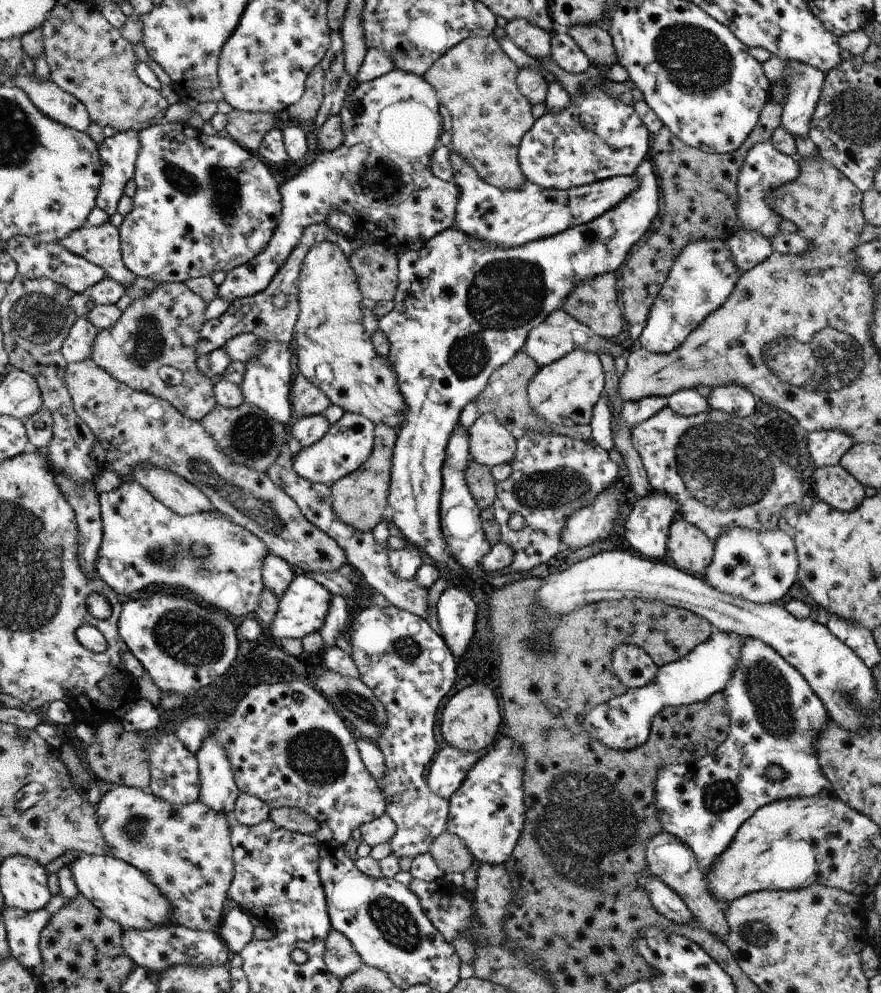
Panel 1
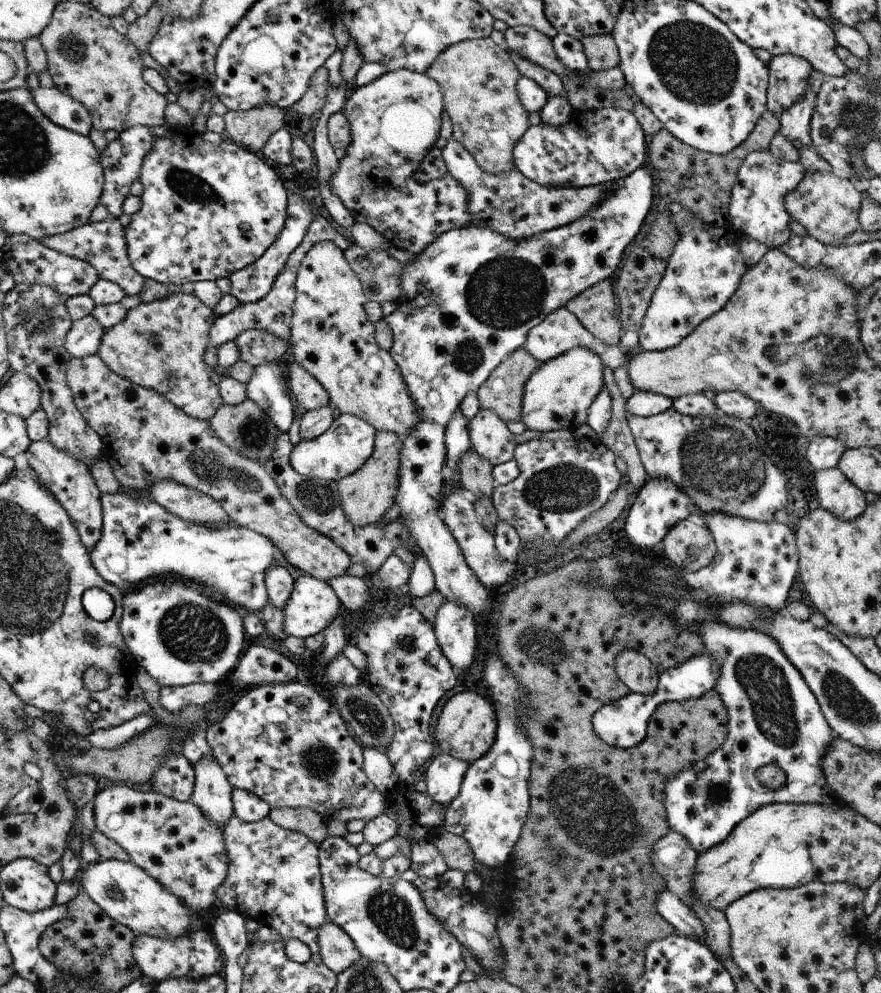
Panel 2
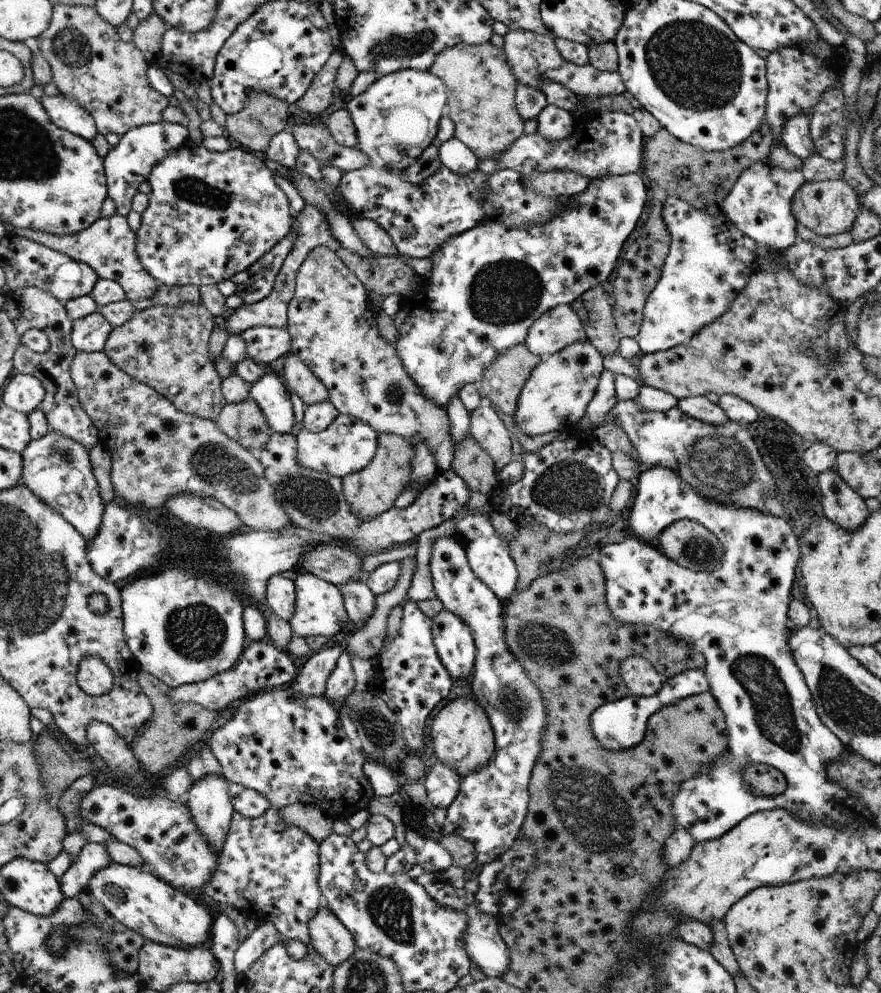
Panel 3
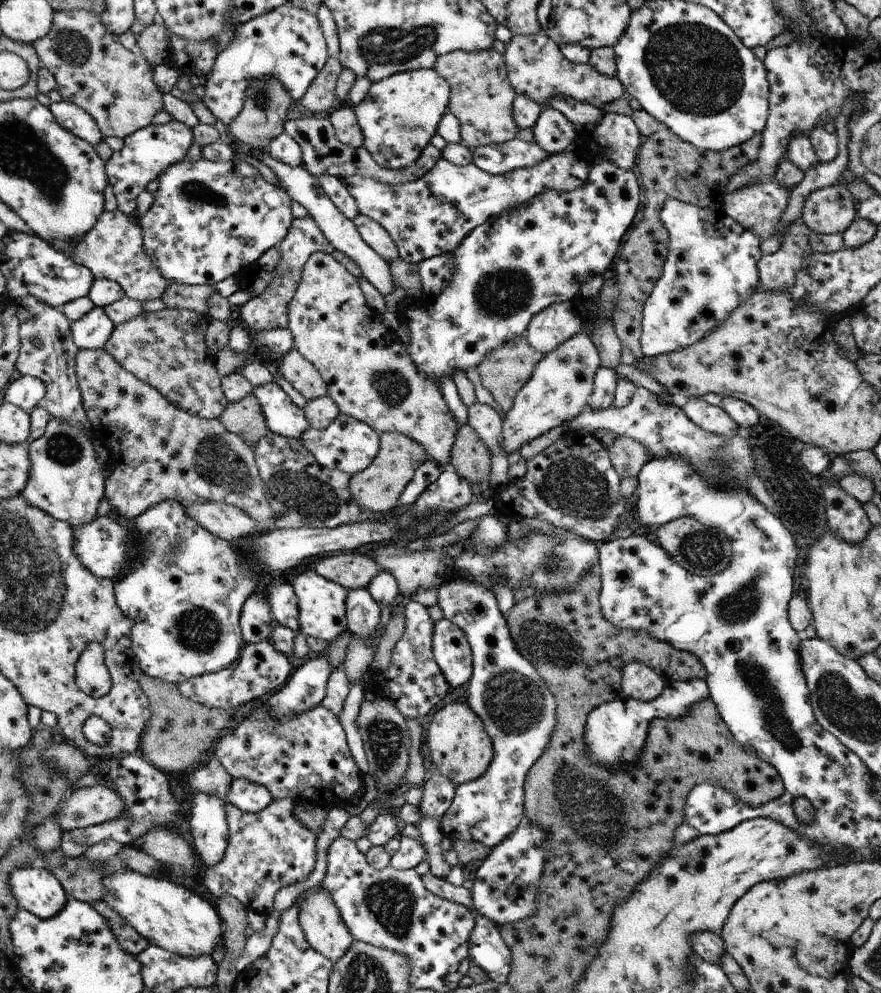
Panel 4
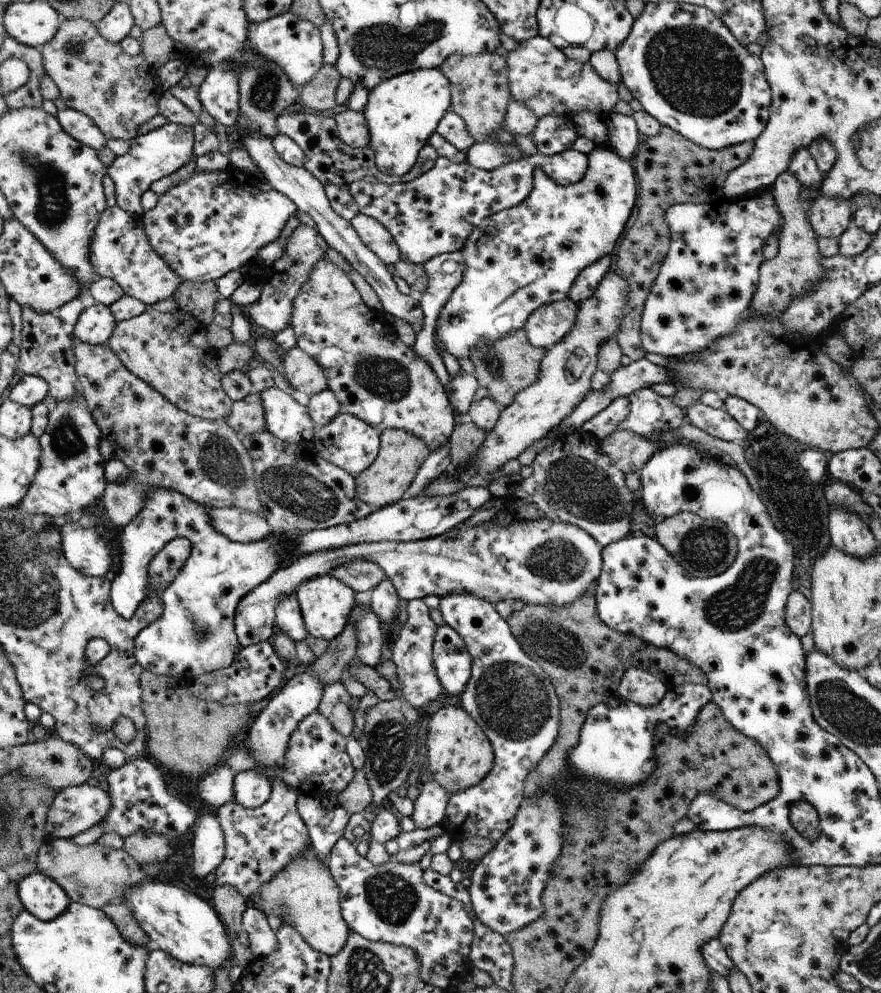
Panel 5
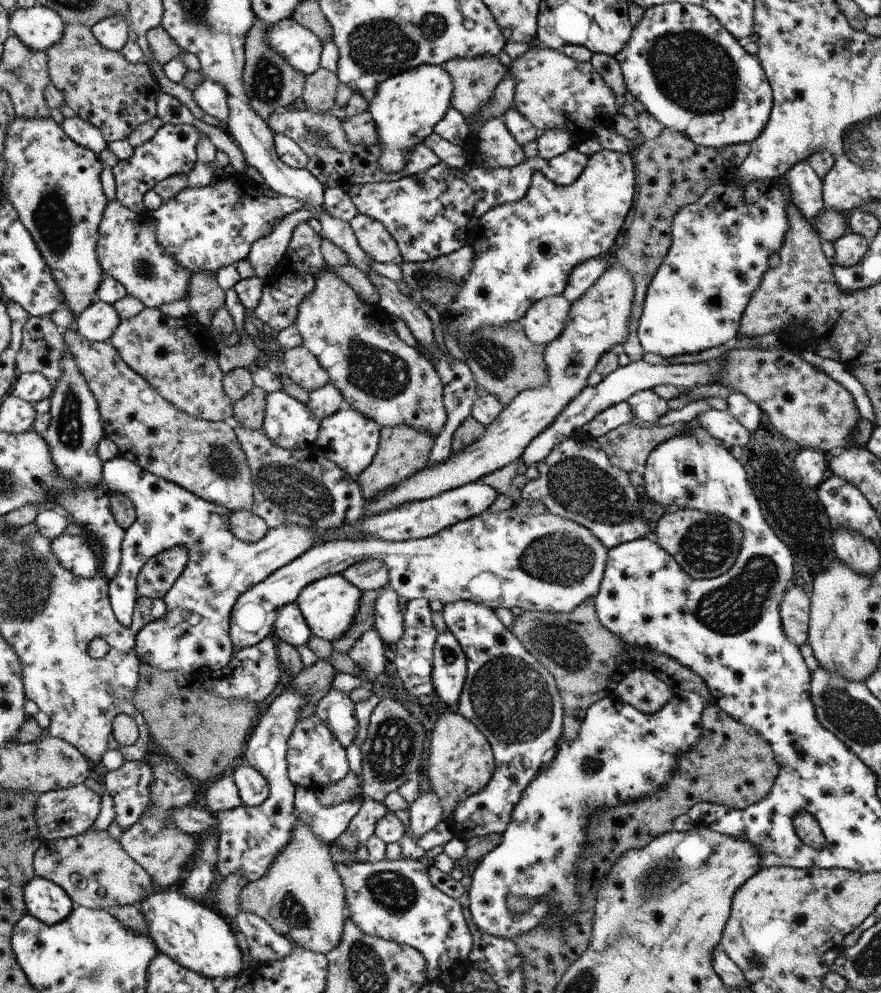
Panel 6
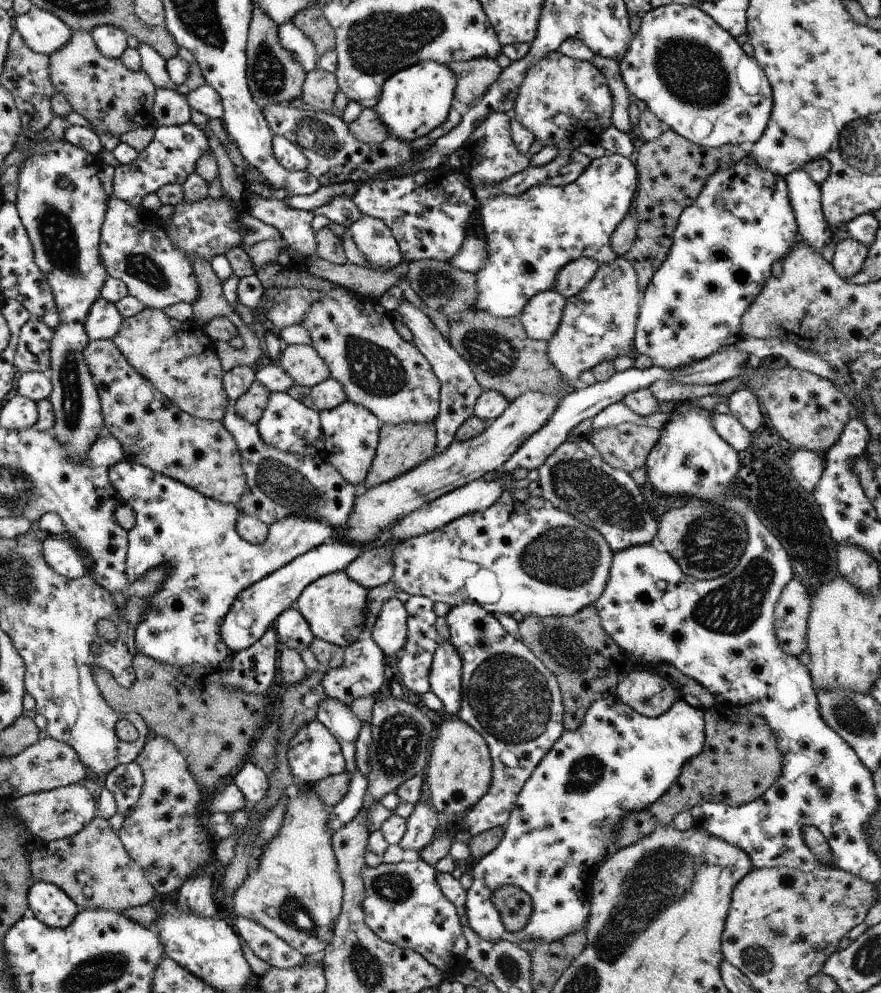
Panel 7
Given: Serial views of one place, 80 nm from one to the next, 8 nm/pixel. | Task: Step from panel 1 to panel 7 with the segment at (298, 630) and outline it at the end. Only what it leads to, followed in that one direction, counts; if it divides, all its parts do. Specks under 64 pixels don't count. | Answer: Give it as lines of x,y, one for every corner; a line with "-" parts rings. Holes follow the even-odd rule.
342,570
325,574
308,585
295,602
296,606
307,619
308,626
315,638
346,648
366,635
365,621
368,618
369,589

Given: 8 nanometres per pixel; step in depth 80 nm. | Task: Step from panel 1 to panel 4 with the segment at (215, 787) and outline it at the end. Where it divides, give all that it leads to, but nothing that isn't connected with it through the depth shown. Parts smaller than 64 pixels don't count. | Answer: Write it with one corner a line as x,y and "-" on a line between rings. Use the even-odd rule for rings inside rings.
198,793
192,800
188,817
187,830
192,834
201,868
218,864
224,858
230,834
226,800
220,799
219,795

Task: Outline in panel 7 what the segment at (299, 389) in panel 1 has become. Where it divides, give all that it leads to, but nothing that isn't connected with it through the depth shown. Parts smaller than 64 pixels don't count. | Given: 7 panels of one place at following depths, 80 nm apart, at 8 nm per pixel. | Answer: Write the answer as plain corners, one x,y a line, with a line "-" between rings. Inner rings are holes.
312,345
282,346
279,364
300,386
312,388
331,376
330,367

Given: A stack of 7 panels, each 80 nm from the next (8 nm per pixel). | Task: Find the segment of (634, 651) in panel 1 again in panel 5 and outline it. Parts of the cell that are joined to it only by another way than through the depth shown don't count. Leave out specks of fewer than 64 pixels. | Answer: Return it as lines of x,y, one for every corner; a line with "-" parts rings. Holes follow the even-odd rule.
638,666
628,668
618,682
615,695
636,703
638,706
656,706
665,696
669,684
651,671

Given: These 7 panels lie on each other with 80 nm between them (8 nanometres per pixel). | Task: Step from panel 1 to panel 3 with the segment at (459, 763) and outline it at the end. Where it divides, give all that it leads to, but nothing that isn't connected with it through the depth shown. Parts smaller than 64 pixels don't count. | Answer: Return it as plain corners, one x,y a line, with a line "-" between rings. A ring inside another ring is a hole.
437,761
432,770
425,774
422,783
427,797
434,808
448,808
459,794
461,776
445,763

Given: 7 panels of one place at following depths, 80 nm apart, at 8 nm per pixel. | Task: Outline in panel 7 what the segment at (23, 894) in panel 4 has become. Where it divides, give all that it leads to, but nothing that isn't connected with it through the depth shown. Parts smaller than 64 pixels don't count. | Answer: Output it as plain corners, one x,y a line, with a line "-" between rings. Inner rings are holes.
35,882
28,891
29,915
52,928
66,928
75,922
82,908
56,885

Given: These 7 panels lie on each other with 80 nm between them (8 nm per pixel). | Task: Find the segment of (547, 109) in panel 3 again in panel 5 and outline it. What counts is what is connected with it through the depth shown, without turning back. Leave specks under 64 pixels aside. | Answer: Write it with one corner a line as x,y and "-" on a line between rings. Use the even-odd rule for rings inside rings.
548,116
537,121
532,138
538,152
551,157
574,148
578,134
573,123
563,116

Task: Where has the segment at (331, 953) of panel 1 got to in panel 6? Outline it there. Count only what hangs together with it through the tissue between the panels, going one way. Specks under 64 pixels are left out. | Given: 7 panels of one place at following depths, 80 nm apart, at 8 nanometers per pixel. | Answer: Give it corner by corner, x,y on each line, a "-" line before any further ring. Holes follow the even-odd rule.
298,816
294,837
280,849
267,873
244,885
240,910
263,918
294,945
316,953
330,953
342,940
346,918
346,887
336,870
332,847
317,837

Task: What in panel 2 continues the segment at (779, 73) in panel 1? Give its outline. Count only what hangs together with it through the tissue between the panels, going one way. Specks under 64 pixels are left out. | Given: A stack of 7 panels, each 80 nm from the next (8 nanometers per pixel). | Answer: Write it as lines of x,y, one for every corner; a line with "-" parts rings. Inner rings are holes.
814,71
807,93
779,116
779,133
798,150
813,146
810,123
818,91
825,79
821,72

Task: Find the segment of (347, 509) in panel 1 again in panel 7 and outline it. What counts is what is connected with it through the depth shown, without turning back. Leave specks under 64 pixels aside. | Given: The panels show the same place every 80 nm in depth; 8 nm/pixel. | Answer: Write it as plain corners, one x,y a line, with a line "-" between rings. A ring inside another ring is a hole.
432,421
399,425
383,424
378,432
378,452
375,453
375,460
361,490
382,485
383,482
391,481
393,478
398,478
401,474
414,469
416,465
435,453
437,442
438,431

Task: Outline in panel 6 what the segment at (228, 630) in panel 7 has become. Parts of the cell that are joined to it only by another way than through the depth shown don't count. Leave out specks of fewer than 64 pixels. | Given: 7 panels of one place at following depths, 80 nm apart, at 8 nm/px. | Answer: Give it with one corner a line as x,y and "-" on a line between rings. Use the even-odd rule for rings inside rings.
515,507
498,513
485,511
472,518
457,522
440,532
421,539
385,541
365,538
361,540
332,539
308,549
300,557
276,570
270,577
255,584
240,596
234,606
230,622
230,638
236,650
257,645
274,633
279,610
296,602
299,594
311,582
328,575
343,573
349,566
366,559
381,560
390,571
390,586
404,598
427,598
443,605
456,601
482,603
493,611
499,608
522,608
541,613
569,613
589,598
595,598
603,582
610,549
587,527
562,518
546,510
542,514
518,514

